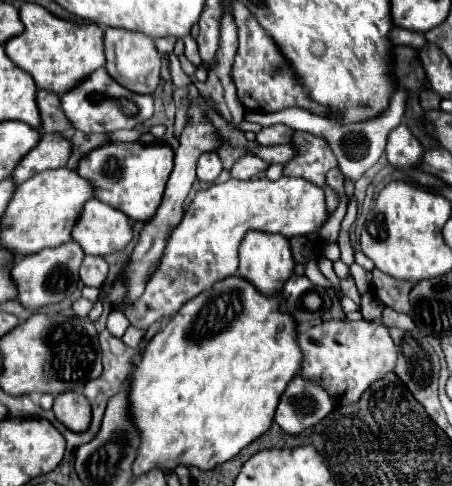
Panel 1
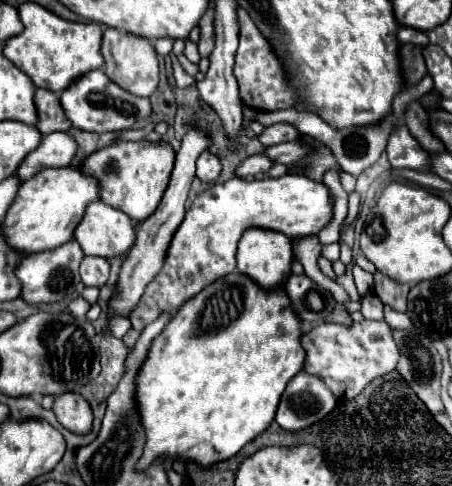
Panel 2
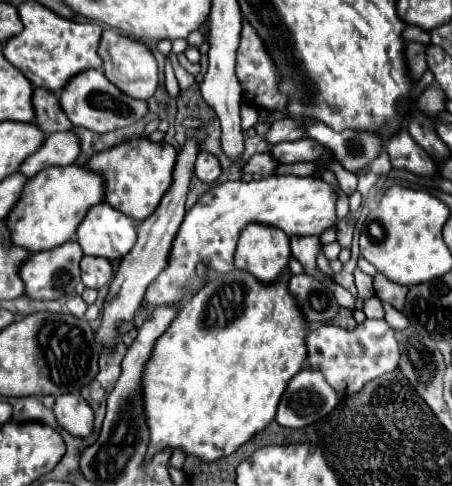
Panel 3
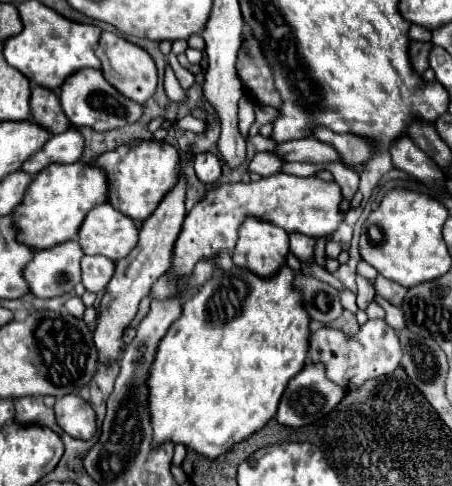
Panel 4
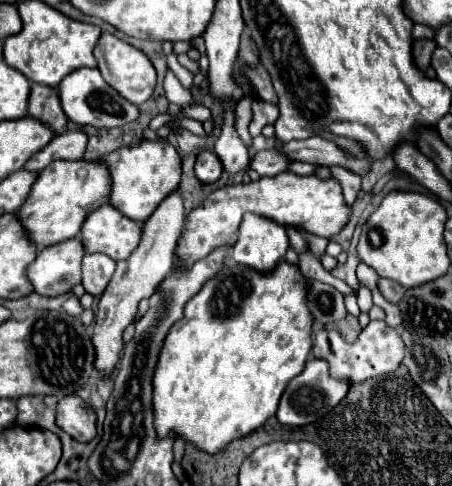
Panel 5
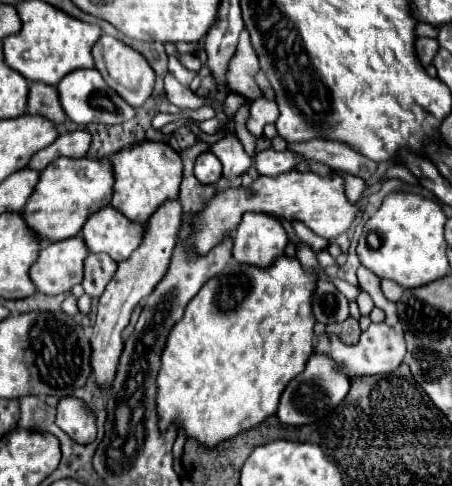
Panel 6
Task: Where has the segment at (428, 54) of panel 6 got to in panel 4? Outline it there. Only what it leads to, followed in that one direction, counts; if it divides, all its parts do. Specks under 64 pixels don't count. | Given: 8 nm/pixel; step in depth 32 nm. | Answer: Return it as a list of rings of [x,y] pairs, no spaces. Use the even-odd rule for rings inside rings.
[[[410,42],[410,48],[408,48],[408,54],[410,54],[410,64],[414,68],[416,74],[424,74],[424,70],[428,68],[426,64],[426,56],[430,52],[432,44],[424,44],[424,42]]]

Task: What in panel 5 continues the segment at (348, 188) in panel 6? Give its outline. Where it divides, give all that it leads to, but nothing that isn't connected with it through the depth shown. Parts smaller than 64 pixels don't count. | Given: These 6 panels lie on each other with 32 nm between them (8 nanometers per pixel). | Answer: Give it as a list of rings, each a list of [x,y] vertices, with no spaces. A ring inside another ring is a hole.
[[[329,167],[333,178],[339,181],[345,201],[348,205],[353,205],[359,192],[361,191],[361,177],[343,167]]]

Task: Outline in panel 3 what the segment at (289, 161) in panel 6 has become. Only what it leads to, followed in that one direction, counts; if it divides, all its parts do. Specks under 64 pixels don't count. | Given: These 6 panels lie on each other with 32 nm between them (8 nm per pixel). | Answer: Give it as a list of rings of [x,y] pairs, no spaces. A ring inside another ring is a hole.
[[[266,152],[266,154],[254,154],[244,166],[242,166],[242,174],[262,174],[262,176],[270,176],[276,168],[276,160]]]

